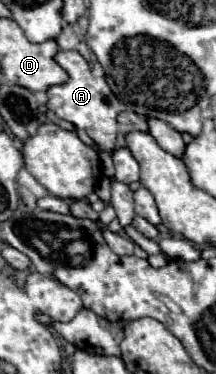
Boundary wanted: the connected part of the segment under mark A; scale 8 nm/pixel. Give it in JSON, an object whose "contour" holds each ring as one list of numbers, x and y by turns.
{"contour":[[60,50,54,56,54,62,64,68,68,72,68,80,60,86,50,86,46,90,48,94,48,110,52,110,60,120,68,120,72,122,78,130,84,130,94,144,98,144,100,148,100,160,102,160,102,172,104,176,112,178,114,176,114,164,112,164,112,152,116,146,116,136,118,136,118,122,116,116,124,110,124,106,120,104,120,100,112,94,112,90,108,88,104,78,96,78,90,72,88,62,80,56,80,52,74,50]]}

